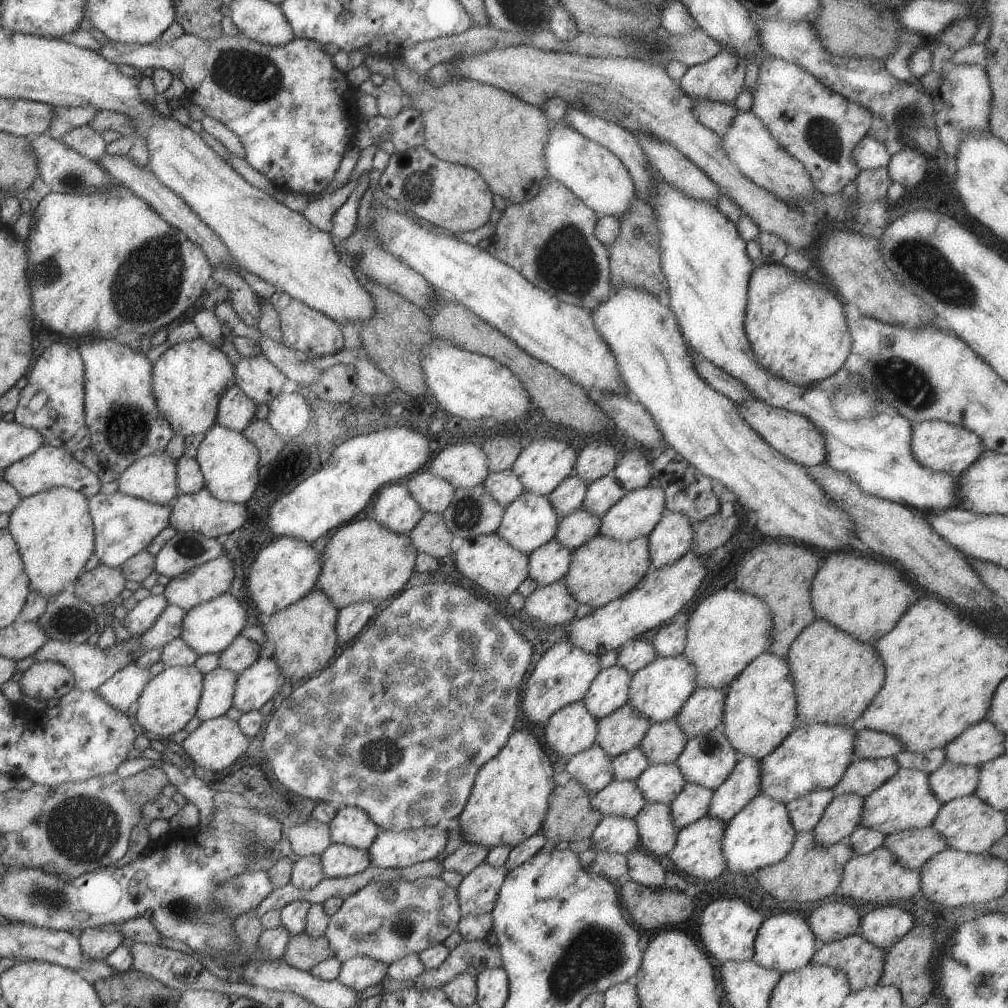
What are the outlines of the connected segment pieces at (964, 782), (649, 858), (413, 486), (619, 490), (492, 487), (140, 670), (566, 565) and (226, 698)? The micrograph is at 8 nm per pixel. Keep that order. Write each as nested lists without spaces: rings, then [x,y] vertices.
[[[948,760],[928,775],[930,790],[942,804],[972,795],[978,781],[979,767],[956,764]]]
[[[636,848],[627,856],[629,871],[628,879],[640,883],[642,886],[659,889],[665,886],[667,871],[660,865],[654,855],[646,852],[644,848]]]
[[[429,470],[416,474],[407,483],[408,492],[425,513],[442,514],[452,502],[455,488]]]
[[[608,474],[590,483],[585,494],[582,508],[590,514],[602,518],[615,502],[618,502],[626,493],[623,486]]]
[[[507,468],[497,473],[490,473],[483,482],[486,490],[498,504],[507,507],[525,491],[522,482],[514,474],[513,468]]]
[[[134,662],[115,672],[95,691],[115,709],[123,713],[134,704],[150,678],[146,667],[139,667]]]
[[[552,539],[531,552],[528,577],[541,586],[562,581],[570,568],[571,554],[572,549]]]
[[[220,666],[204,675],[201,697],[195,714],[201,721],[225,715],[233,706],[237,676],[238,674]]]

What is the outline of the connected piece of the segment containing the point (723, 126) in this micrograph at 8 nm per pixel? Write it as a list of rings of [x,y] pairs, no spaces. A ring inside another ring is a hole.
[[[702,100],[694,102],[695,107],[693,111],[697,114],[699,122],[721,137],[726,135],[738,112],[733,103],[717,103]]]

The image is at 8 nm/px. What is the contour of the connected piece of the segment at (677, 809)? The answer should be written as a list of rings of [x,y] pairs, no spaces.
[[[687,782],[682,792],[669,803],[674,826],[680,830],[706,815],[713,794],[713,790]]]

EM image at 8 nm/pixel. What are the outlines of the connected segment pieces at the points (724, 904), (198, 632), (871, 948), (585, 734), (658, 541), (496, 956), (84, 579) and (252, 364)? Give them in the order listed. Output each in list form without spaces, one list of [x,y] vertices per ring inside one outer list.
[[[722,898],[704,908],[700,916],[700,928],[694,934],[704,950],[719,964],[724,961],[747,961],[754,956],[755,938],[764,922],[764,916],[756,912],[740,898]]]
[[[228,592],[211,598],[208,602],[201,602],[187,611],[181,624],[180,638],[199,655],[208,653],[218,655],[230,646],[233,638],[240,635],[245,626],[246,612],[239,600]]]
[[[858,933],[829,943],[819,944],[818,950],[814,953],[810,963],[826,965],[832,969],[842,971],[848,977],[849,987],[853,993],[877,985],[884,970],[885,951],[868,942]]]
[[[580,700],[556,711],[540,737],[559,757],[573,757],[595,743],[597,724],[598,720]]]
[[[666,513],[647,536],[649,540],[650,568],[673,565],[691,551],[692,522],[682,513]]]
[[[487,940],[462,941],[450,951],[438,968],[425,969],[414,979],[417,989],[442,989],[455,976],[466,973],[476,978],[483,970],[499,969],[504,966],[499,948]]]
[[[100,564],[76,580],[74,594],[91,606],[113,604],[114,599],[124,590],[126,581],[121,568]]]
[[[264,355],[240,359],[235,364],[235,384],[252,402],[269,404],[280,393],[289,378]]]

